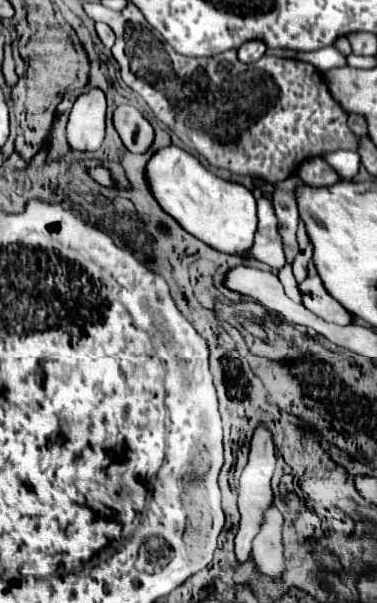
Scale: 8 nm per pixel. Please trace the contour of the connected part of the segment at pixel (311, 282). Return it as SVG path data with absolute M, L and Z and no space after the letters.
M318 276L306 278L300 294L304 298L304 306L314 314L318 314L322 320L334 322L340 326L354 322L354 314L350 310L344 310L344 306L340 306L340 302L332 298L332 294L328 296L328 290L324 290L324 284Z

